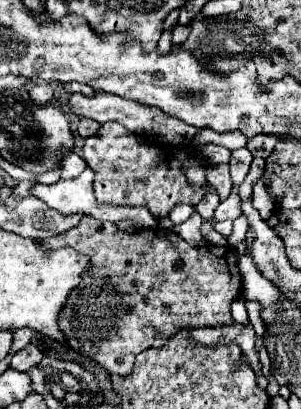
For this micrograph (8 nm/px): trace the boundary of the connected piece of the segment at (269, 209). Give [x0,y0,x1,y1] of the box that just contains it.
[253,179,275,215]

